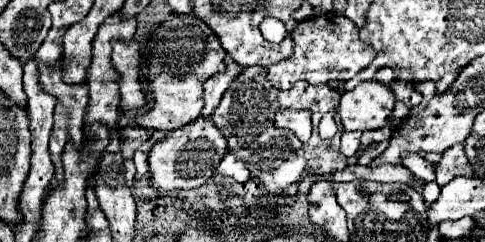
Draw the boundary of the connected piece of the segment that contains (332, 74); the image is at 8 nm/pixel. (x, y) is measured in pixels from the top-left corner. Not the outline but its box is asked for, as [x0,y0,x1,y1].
[266,17,374,91]

